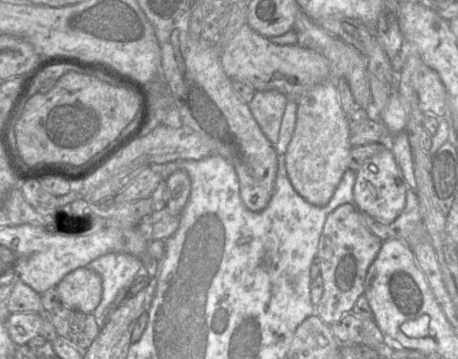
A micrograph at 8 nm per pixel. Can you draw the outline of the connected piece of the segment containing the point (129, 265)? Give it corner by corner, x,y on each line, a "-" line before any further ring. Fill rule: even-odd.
108,253
91,261
87,267
102,278
101,302
92,314
100,324
104,324
120,290
129,288
136,276
144,270
143,260
127,253

